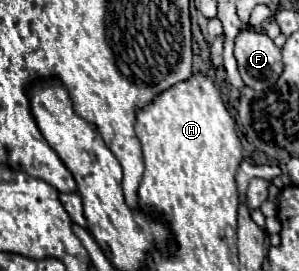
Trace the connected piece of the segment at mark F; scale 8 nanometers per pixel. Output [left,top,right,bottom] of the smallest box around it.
[234,31,282,91]

